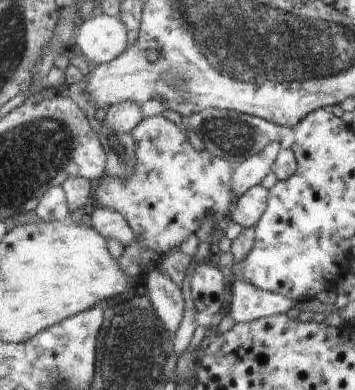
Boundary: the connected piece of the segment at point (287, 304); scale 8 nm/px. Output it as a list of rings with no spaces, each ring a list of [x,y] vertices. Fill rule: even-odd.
[[[239,278],[234,283],[230,314],[236,323],[249,324],[255,320],[293,310],[297,300],[277,294],[273,290],[257,288],[255,284]]]

